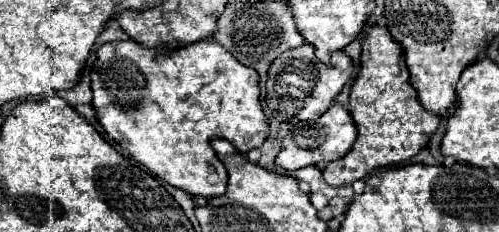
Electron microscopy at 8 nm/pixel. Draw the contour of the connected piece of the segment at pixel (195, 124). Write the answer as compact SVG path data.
M123 40L123 42L111 42L111 44L103 44L97 52L97 62L95 62L95 68L93 68L93 74L91 74L91 88L93 88L93 108L97 112L97 120L99 124L103 126L103 130L107 132L107 136L111 140L115 140L121 148L125 148L137 162L141 162L143 166L147 166L157 178L165 180L167 184L179 188L179 190L185 190L187 194L191 196L203 196L203 198L213 198L213 196L223 196L225 194L225 188L227 188L227 170L225 166L221 164L221 160L217 158L215 150L211 148L211 138L225 138L229 140L241 154L247 154L249 150L253 148L259 148L267 136L269 136L269 118L265 116L263 108L261 108L261 102L259 102L259 96L261 96L261 90L259 90L259 74L253 70L253 68L247 68L243 64L239 64L239 60L235 60L219 42L215 40L203 40L203 42L197 42L195 46L189 44L181 50L175 50L171 54L161 54L159 50L149 50L149 48L143 48L141 44L133 42L133 40Z

